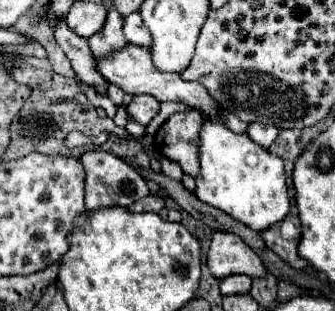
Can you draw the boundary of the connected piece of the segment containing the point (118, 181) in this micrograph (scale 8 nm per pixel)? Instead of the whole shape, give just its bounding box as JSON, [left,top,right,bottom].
[81,151,149,211]

